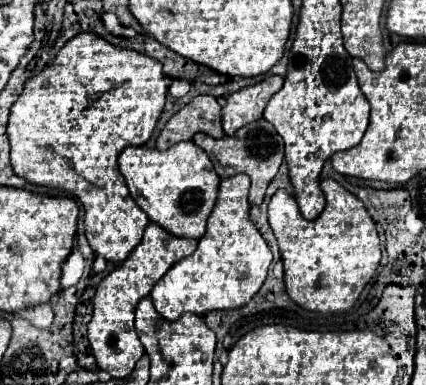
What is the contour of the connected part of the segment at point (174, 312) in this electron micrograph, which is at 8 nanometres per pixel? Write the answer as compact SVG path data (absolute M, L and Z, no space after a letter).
M238 174L220 182L216 206L208 218L208 228L198 248L188 258L174 264L152 288L150 298L162 318L174 322L186 312L204 316L212 310L230 310L248 304L266 280L272 252L262 234L252 224L248 212L250 178Z

